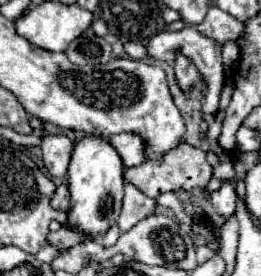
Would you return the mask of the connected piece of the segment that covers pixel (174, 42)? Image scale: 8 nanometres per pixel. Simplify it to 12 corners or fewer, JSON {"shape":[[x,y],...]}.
{"shape":[[195,27],[161,31],[145,41],[147,57],[173,63],[185,55],[215,115],[223,89],[221,47]]}

